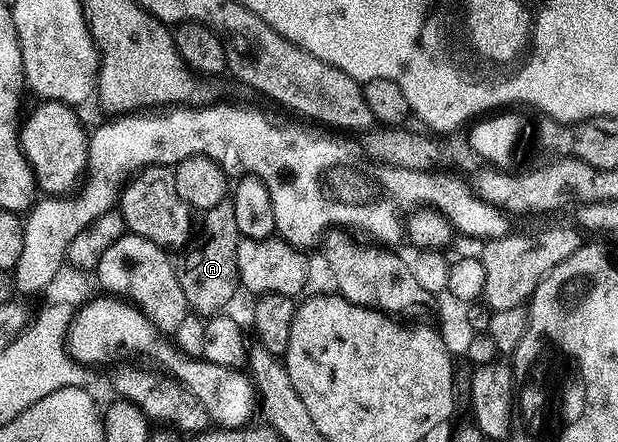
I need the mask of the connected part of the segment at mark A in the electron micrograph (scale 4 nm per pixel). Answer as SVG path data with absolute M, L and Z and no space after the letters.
M233 199L221 200L216 206L201 213L202 229L189 241L186 257L178 268L178 281L184 290L189 311L203 318L221 313L230 304L230 299L240 292L236 250L240 239L236 230L236 210Z

